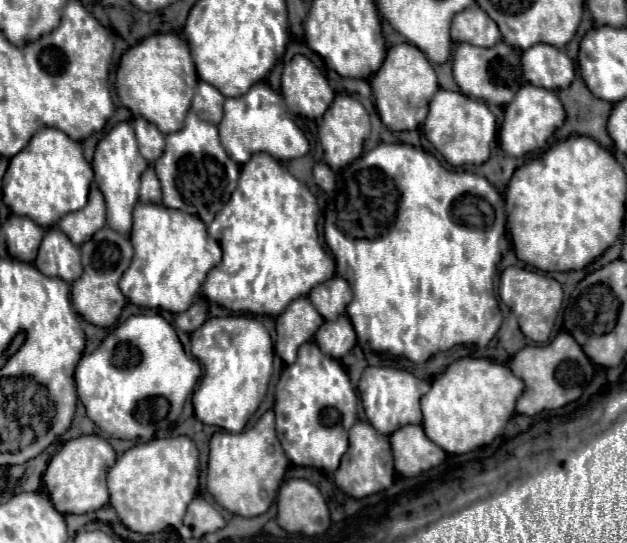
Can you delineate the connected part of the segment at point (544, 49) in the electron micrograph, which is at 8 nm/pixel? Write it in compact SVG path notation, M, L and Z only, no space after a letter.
M536 44L522 54L522 72L530 84L548 90L568 88L574 80L574 64L568 54L550 44Z

